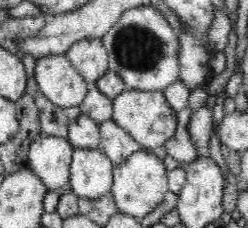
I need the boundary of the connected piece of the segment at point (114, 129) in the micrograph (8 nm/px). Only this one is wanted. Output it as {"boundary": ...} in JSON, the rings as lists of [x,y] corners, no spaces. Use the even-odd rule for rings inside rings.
{"boundary":[[[112,120],[100,123],[99,149],[109,157],[114,166],[122,164],[128,156],[142,148],[126,130]]]}

